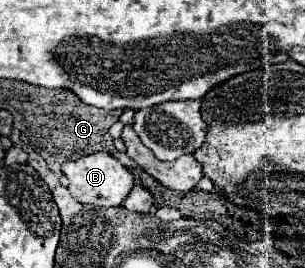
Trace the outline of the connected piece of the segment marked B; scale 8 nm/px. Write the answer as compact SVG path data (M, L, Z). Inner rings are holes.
M105 151L85 155L77 161L67 161L67 163L63 163L61 171L69 179L69 193L73 195L75 201L91 203L91 205L99 205L99 207L121 205L135 185L131 171L117 157L113 157L111 153L105 153Z

